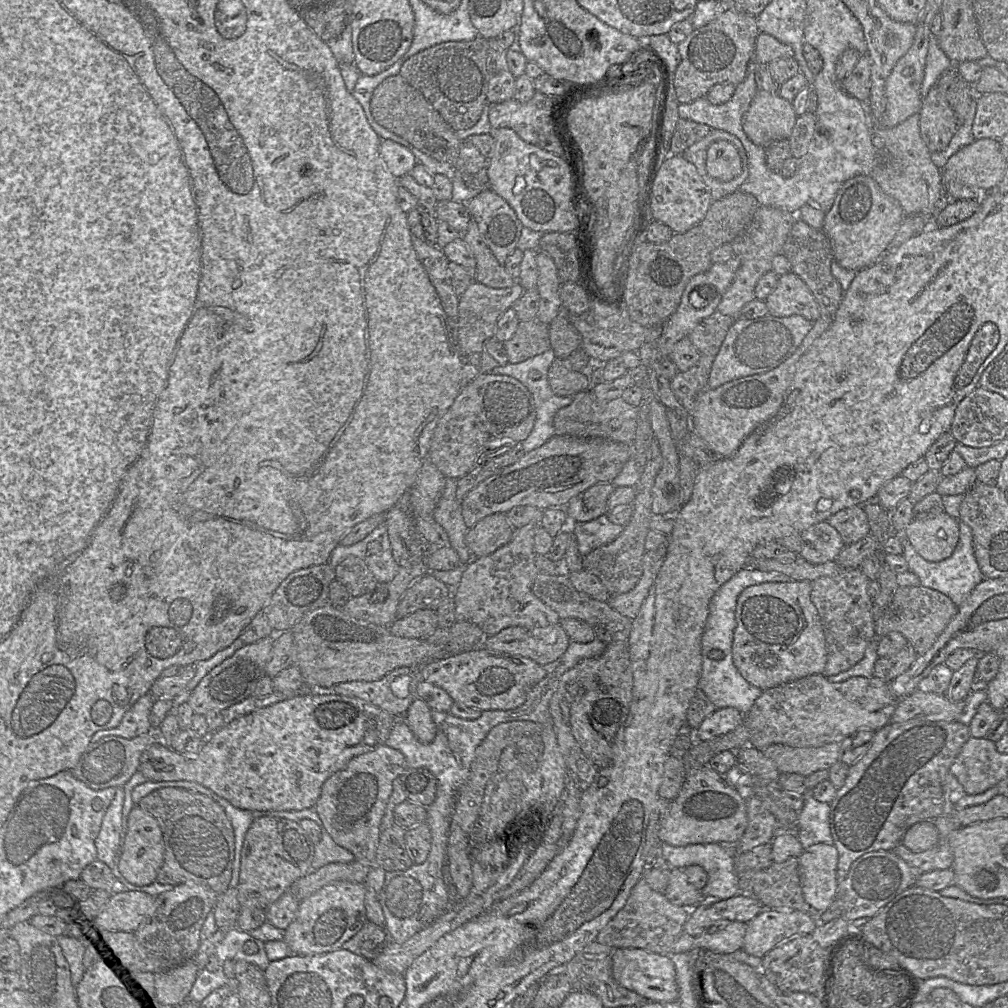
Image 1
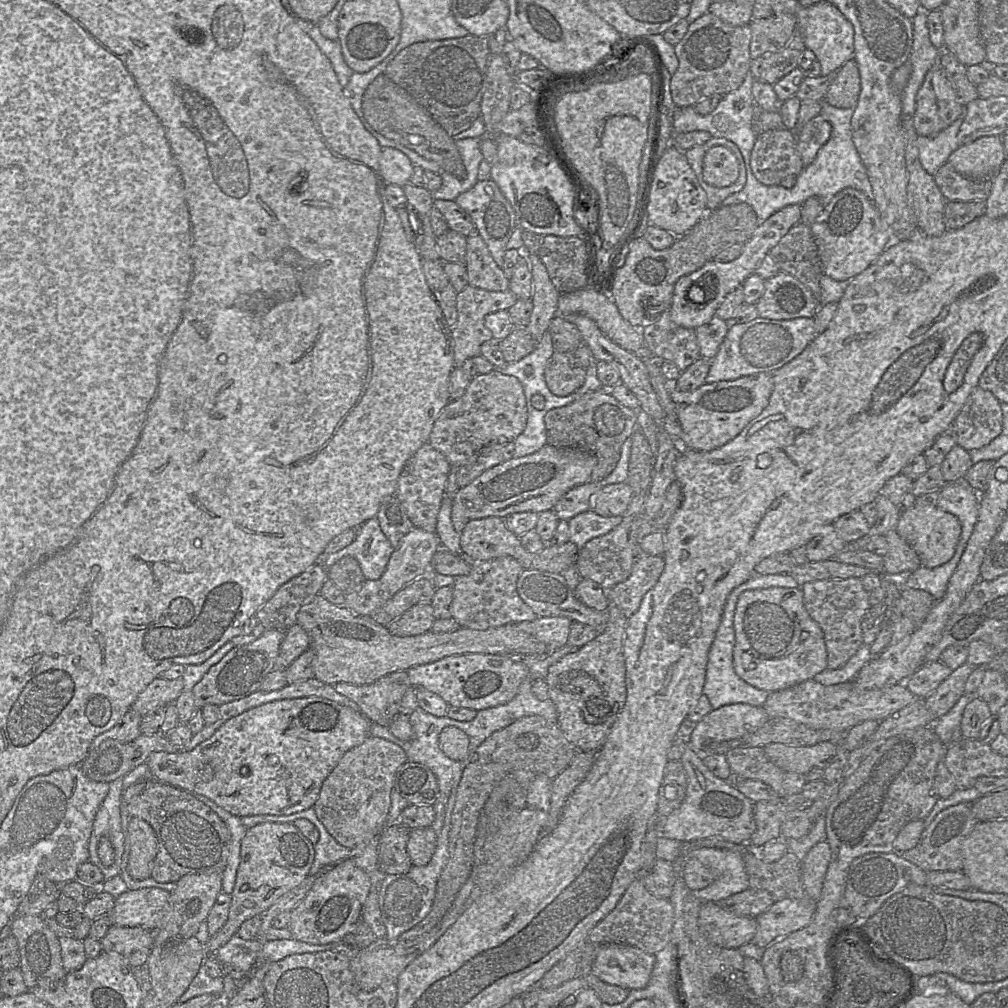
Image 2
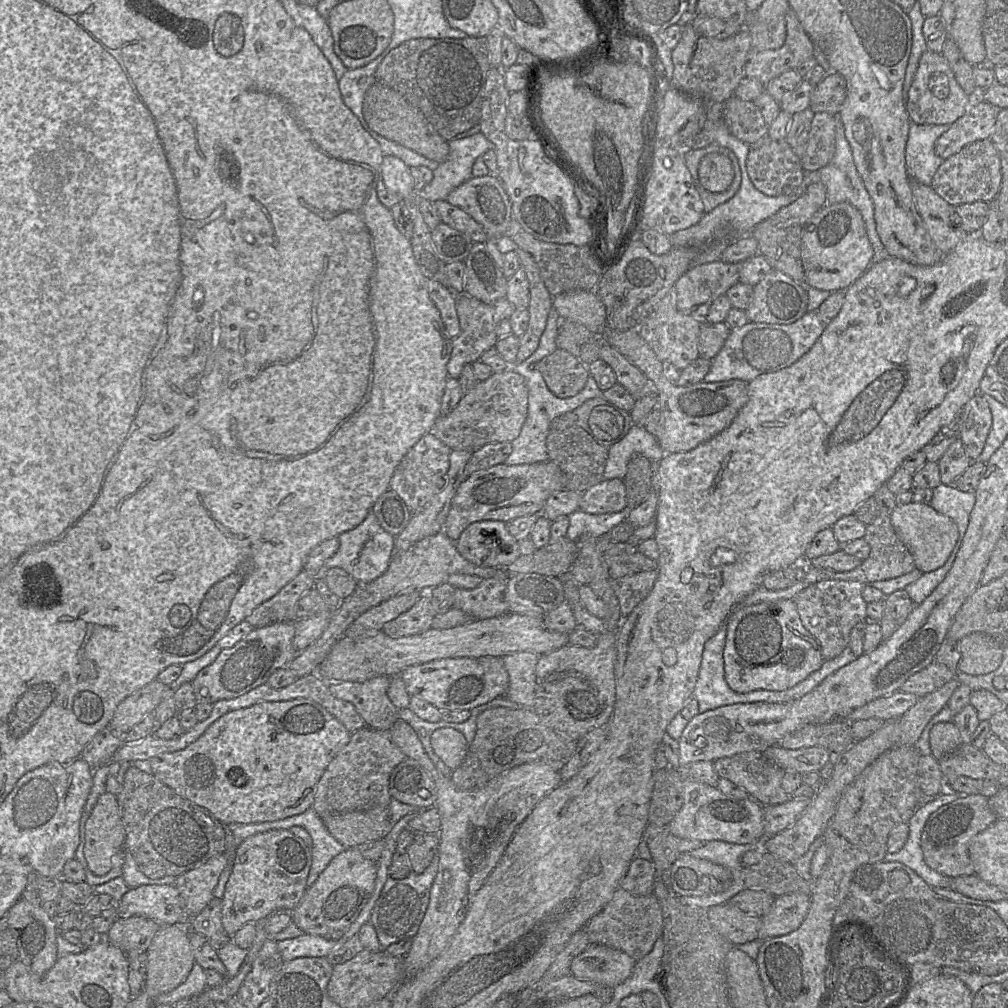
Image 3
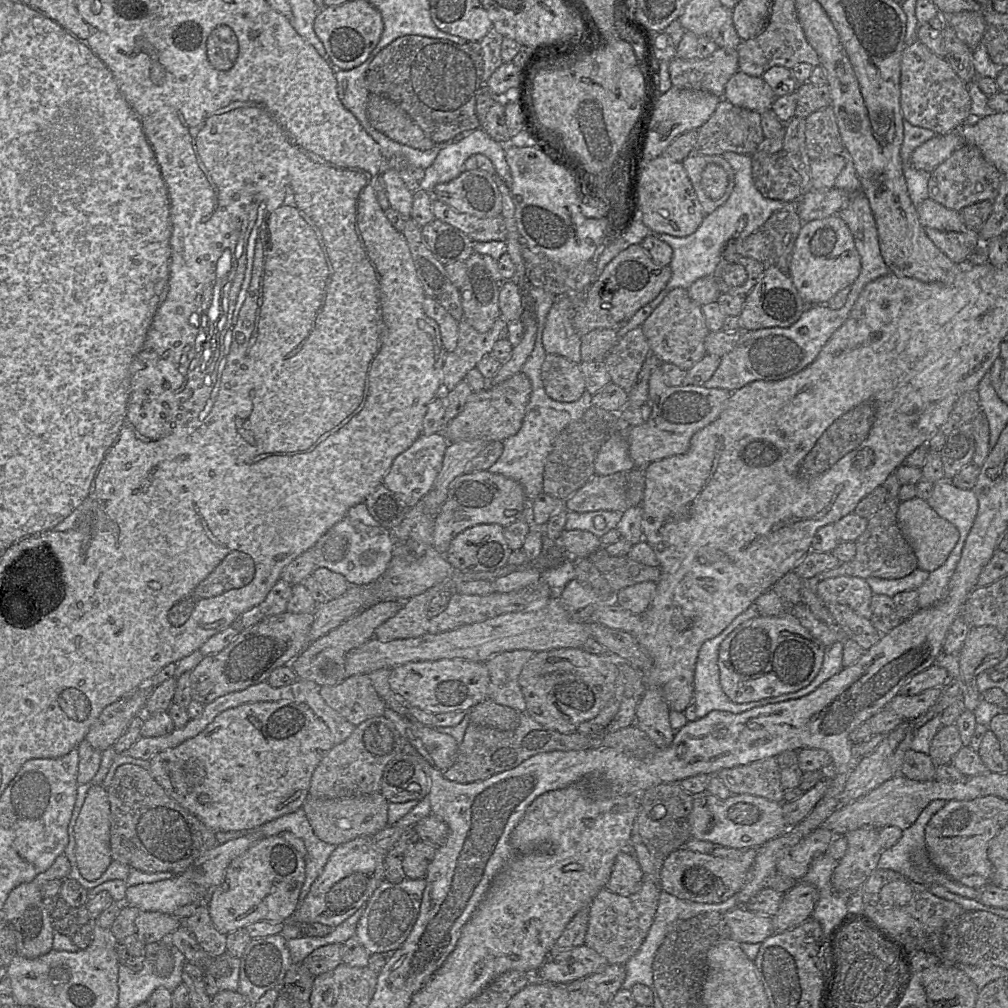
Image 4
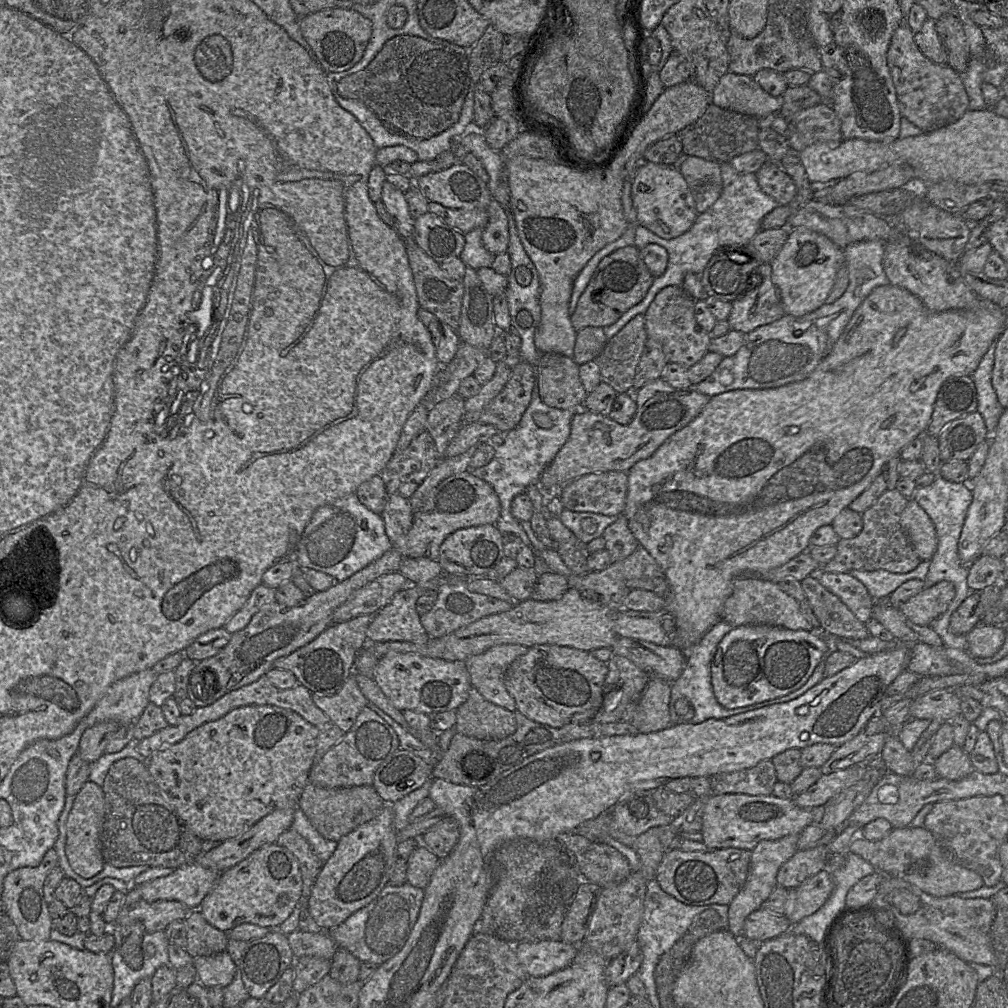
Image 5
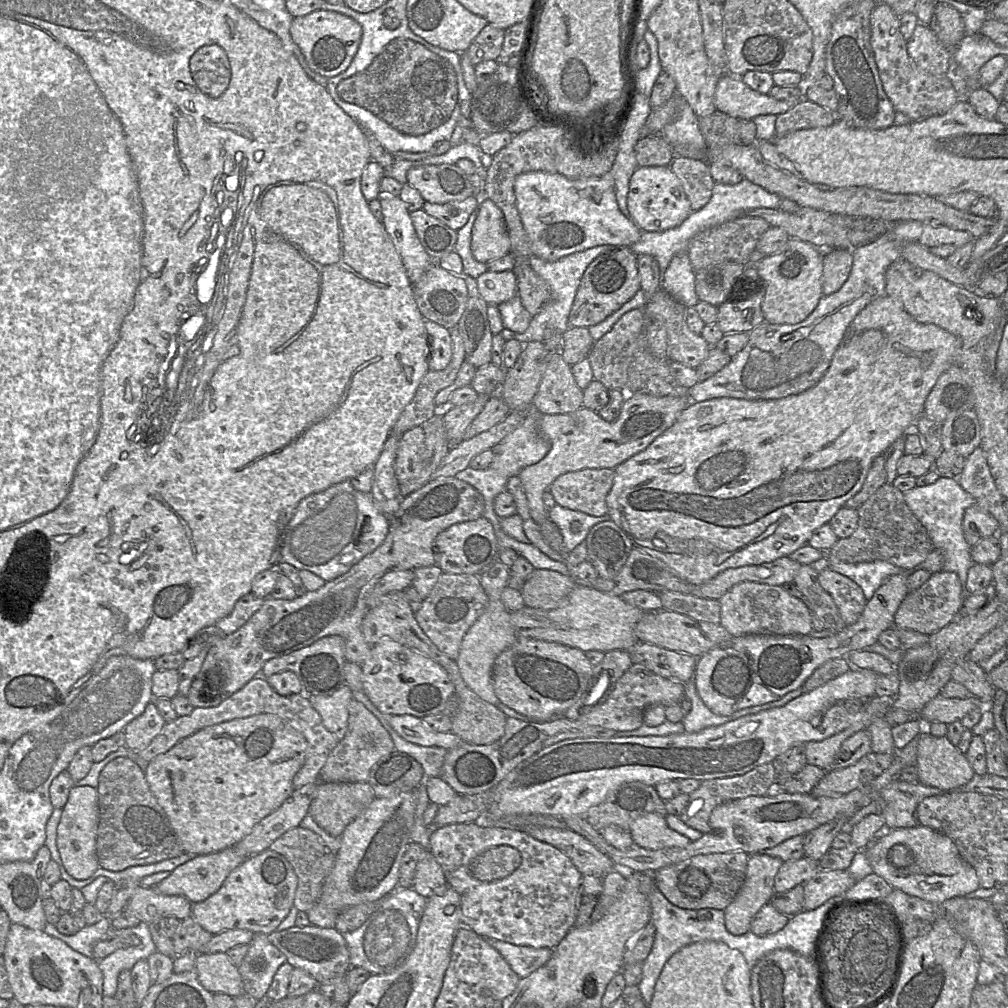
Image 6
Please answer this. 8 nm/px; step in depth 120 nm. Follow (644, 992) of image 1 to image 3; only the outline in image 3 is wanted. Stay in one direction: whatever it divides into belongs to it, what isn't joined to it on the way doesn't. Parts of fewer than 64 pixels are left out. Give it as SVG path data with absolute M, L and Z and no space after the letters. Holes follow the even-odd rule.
M590 944L572 960L570 975L613 988L631 975L636 962L620 950Z

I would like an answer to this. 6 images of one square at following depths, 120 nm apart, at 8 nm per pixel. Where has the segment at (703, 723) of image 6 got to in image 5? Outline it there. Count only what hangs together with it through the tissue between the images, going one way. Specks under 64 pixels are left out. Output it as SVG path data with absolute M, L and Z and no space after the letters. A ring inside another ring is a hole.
M721 620L719 623L717 623L715 626L713 626L702 638L700 641L698 641L695 645L693 645L690 649L683 652L686 659L685 659L685 667L683 669L683 672L679 676L677 680L671 683L671 695L670 695L670 705L674 705L674 703L680 699L685 698L688 700L689 704L694 709L694 716L689 721L691 724L699 724L705 720L708 719L725 719L740 713L745 713L750 710L758 709L764 706L768 705L776 705L783 702L788 702L791 700L794 700L801 695L803 695L805 692L807 692L809 689L817 685L819 682L821 682L824 677L824 669L825 669L825 661L827 657L832 654L832 652L829 651L829 644L828 641L826 641L828 645L828 651L823 656L822 661L818 664L818 666L815 668L813 674L808 679L808 681L801 686L799 689L785 695L779 698L775 698L772 700L752 704L749 706L744 706L741 708L735 708L735 709L726 709L723 706L719 704L717 699L715 698L715 695L713 693L712 685L711 685L711 671L710 671L710 663L711 658L714 653L714 651L717 648L717 645L721 641L721 639L731 630L733 629L733 626L727 623L726 621Z

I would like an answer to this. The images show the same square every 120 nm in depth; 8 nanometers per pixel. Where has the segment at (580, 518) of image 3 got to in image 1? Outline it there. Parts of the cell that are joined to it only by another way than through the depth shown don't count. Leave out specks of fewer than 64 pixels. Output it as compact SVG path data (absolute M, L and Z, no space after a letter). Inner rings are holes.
M601 515L588 522L570 522L567 528L577 542L579 553L584 557L594 549L614 541L624 527Z

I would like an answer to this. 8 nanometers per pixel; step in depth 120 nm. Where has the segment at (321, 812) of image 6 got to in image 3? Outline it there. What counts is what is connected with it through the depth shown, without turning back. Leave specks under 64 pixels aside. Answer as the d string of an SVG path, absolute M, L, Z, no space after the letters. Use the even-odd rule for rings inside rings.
M375 807L321 818L329 834L347 848L382 840L392 828L388 807Z

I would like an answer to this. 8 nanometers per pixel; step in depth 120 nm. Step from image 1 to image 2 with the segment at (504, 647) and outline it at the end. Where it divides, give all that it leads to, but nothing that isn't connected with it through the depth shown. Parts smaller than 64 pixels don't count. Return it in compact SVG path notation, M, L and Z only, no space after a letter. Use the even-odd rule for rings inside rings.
M538 617L534 621L516 623L516 627L546 644L548 654L568 645L568 637L572 621L565 617Z

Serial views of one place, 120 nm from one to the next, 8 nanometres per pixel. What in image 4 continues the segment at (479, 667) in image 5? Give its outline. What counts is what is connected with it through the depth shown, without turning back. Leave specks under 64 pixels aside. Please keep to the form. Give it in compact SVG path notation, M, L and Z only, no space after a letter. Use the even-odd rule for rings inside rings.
M522 649L501 652L488 659L485 662L490 676L488 698L518 712L525 711L526 703L518 679L533 655L533 651Z

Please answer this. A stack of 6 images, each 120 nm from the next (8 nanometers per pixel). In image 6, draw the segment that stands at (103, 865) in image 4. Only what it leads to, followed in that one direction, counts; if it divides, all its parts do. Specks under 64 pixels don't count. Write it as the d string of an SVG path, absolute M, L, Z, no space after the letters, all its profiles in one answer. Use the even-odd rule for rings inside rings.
M91 786L71 788L67 803L57 827L57 847L62 863L69 875L77 880L91 877L100 867L96 855L96 836L99 823L98 793Z

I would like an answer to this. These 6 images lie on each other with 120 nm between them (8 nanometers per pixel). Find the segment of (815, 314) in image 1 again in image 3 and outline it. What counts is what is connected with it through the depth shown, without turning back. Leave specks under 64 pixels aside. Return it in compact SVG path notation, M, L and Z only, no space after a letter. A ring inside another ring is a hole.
M772 269L753 287L752 299L745 310L749 322L792 324L807 312L807 291L790 276Z

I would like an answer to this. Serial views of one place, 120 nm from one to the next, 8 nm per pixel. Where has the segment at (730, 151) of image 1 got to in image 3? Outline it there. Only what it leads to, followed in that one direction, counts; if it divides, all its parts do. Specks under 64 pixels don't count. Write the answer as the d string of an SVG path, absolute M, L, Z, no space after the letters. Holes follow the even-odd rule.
M716 152L703 157L698 173L701 185L712 193L722 193L728 190L734 179L731 160Z

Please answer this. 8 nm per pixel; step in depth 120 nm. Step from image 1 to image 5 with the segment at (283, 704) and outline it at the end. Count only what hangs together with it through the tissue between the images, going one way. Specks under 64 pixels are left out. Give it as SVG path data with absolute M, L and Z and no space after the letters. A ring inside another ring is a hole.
M251 705L236 708L222 718L205 723L188 733L180 742L154 753L148 759L147 769L157 786L163 791L177 815L187 828L202 841L223 842L244 833L266 815L281 809L298 808L299 798L309 782L309 773L315 764L318 730L291 710L271 705Z

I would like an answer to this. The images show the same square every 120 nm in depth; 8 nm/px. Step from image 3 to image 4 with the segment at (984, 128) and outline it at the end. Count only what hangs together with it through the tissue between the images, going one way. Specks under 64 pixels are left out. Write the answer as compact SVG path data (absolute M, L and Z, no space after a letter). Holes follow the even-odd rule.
M958 130L936 135L914 150L911 155L911 165L916 170L931 173L964 145L964 139Z

